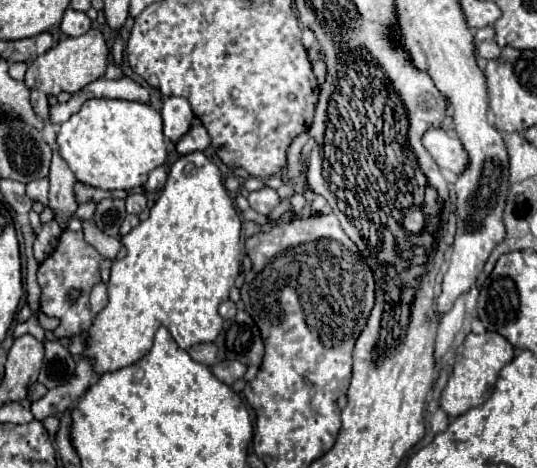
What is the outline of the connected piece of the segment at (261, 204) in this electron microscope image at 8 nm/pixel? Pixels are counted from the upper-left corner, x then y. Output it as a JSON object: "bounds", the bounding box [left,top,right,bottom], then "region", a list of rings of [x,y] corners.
{"bounds":[248,187,280,215],"region":[[[264,187],[264,189],[258,189],[258,191],[252,191],[248,195],[248,203],[252,209],[256,209],[258,213],[262,215],[268,215],[278,203],[280,203],[280,197],[274,189],[270,187]]]}

